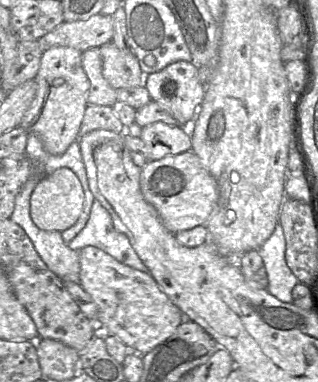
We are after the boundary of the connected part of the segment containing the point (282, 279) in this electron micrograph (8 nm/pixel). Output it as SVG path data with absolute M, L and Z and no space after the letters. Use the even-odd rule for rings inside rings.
M278 223L258 252L268 276L267 291L282 302L292 303L292 290L299 280L286 263L285 249L283 228Z

